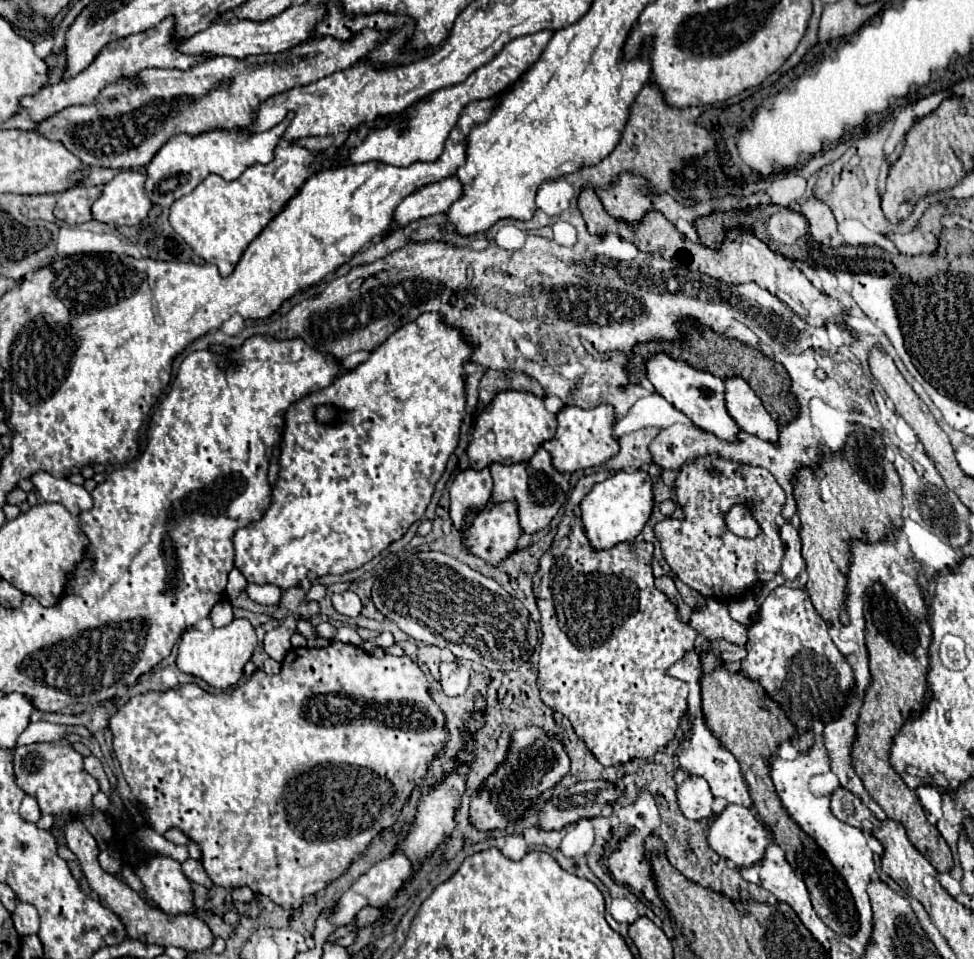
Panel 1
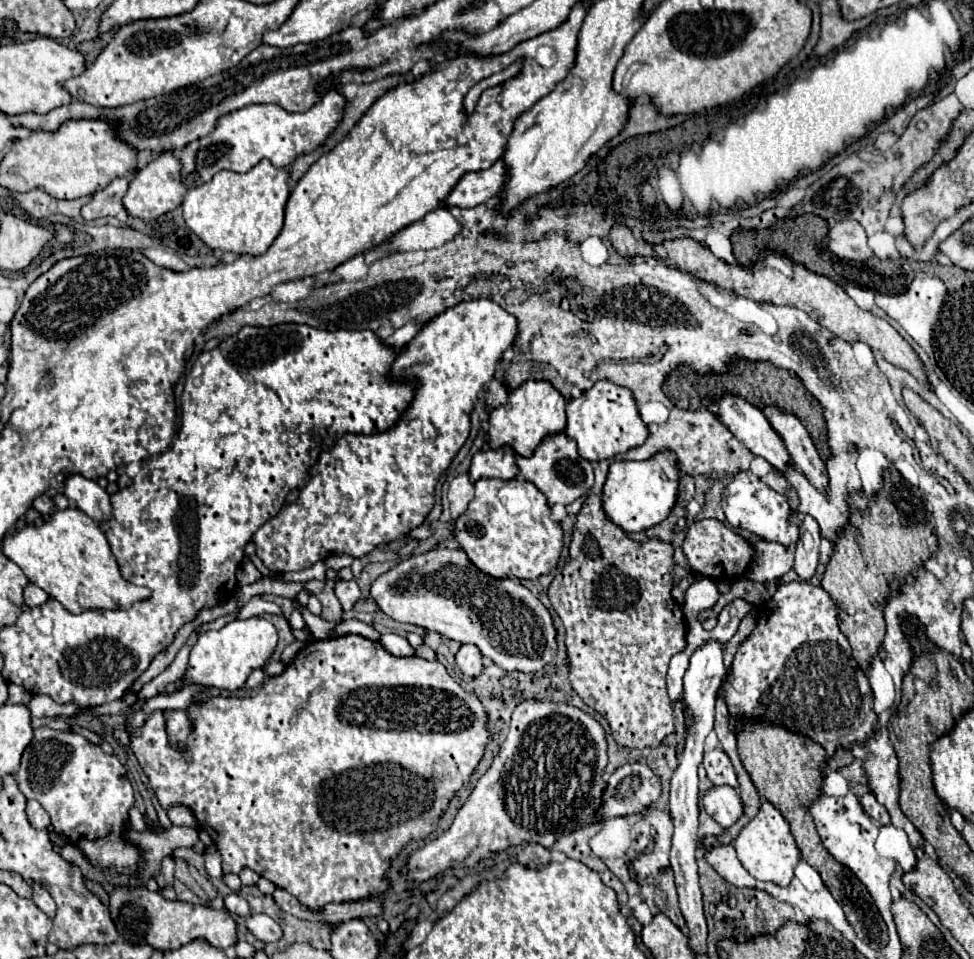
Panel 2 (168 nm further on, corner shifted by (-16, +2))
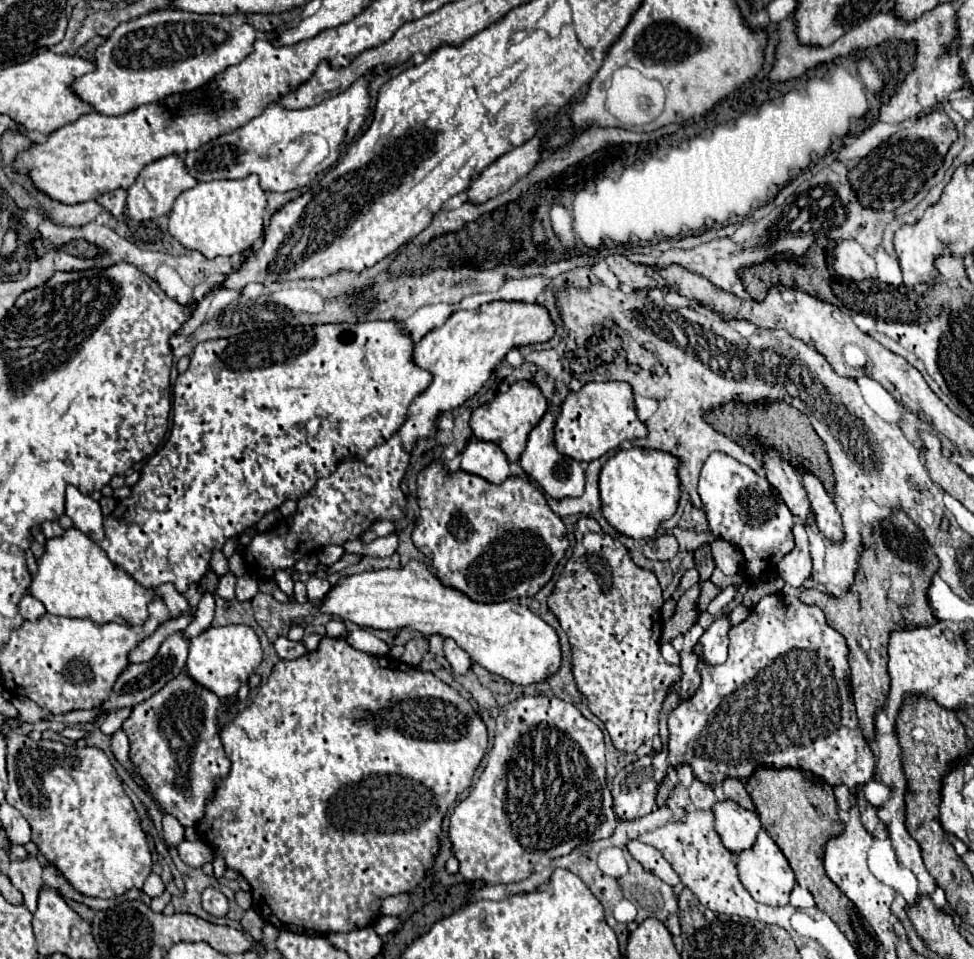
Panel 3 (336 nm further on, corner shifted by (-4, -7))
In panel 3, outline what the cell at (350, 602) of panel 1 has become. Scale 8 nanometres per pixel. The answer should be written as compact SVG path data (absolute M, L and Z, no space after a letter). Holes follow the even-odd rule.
M310 577L310 581L306 583L306 589L308 589L308 599L310 601L322 601L332 591L332 583L328 579Z

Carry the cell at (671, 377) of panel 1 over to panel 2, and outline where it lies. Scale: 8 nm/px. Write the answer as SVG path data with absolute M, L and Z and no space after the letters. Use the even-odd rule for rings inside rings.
M722 396L720 400L714 400L718 410L718 418L730 428L730 432L742 440L746 444L746 448L756 454L762 456L764 460L768 460L778 472L786 472L788 464L792 464L792 458L788 456L788 450L784 448L784 440L778 436L778 432L770 426L768 418L762 414L762 410L752 408L752 404L748 404L746 400L740 400L738 396Z

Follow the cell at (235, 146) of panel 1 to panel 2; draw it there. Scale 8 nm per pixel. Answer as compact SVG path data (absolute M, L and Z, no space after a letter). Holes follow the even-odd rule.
M330 90L320 102L316 102L306 112L292 114L280 108L278 104L254 104L230 112L218 120L216 128L208 136L202 136L200 140L194 140L184 148L184 154L180 158L182 180L188 184L188 188L196 188L200 184L210 182L212 176L220 170L248 172L262 158L268 158L276 168L288 168L290 164L294 164L298 156L310 154L326 142L324 126L328 138L344 118L344 108L346 108L346 98L338 90Z

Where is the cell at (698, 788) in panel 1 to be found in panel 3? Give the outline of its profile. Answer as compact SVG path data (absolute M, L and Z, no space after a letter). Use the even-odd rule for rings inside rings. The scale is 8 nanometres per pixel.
M716 801L712 807L714 813L714 829L724 843L726 849L738 853L740 849L748 849L756 841L756 833L760 831L760 819L756 813L746 811L734 801Z

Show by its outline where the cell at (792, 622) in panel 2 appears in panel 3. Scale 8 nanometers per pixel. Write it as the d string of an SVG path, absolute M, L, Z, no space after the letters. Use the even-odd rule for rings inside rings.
M766 595L752 607L744 623L730 629L728 639L728 659L716 667L698 663L702 675L700 689L668 715L668 751L646 755L636 767L626 765L626 769L616 773L610 791L620 821L634 821L648 815L654 809L656 789L666 775L666 767L678 767L684 761L690 763L696 777L712 783L720 783L724 777L746 779L756 765L808 769L828 785L844 783L852 791L874 777L874 753L862 733L852 701L848 645L846 639L826 623L818 607L806 605L790 595Z

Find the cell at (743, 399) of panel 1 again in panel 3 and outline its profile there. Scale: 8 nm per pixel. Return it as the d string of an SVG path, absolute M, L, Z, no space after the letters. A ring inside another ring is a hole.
M802 469L802 487L808 493L808 501L810 501L810 507L812 507L812 513L814 513L814 519L816 519L820 531L830 541L842 541L844 533L842 533L840 515L838 515L832 499L828 497L826 489L822 487L820 479Z

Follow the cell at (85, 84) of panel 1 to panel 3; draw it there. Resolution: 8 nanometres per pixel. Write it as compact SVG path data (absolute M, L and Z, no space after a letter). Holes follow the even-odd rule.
M176 9L150 11L146 15L120 23L112 31L112 35L96 49L94 53L96 69L92 73L86 73L80 79L74 79L70 89L84 103L92 105L96 113L124 115L140 105L156 103L166 95L188 93L204 87L216 75L224 73L228 67L238 65L242 59L246 59L254 49L254 41L256 41L256 29L250 23L234 25L228 17L222 17L222 15L198 15L198 13L176 11Z

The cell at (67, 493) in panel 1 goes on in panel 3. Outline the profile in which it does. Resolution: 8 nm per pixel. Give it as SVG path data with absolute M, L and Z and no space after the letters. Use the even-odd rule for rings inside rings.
M66 487L66 515L72 519L74 527L88 535L92 541L100 543L104 539L102 511L98 501L88 495L82 495L76 487Z

